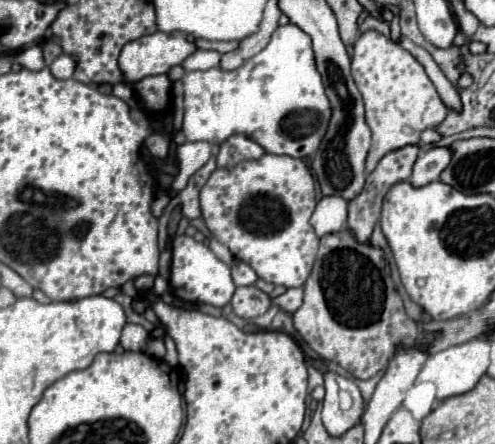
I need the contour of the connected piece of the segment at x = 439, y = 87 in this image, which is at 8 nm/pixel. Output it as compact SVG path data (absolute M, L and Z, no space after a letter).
M400 37L400 41L398 41L406 51L410 51L422 65L424 65L424 69L426 69L426 73L428 73L428 77L430 77L430 81L434 83L434 87L436 87L436 91L438 91L438 95L442 97L442 101L444 101L444 105L446 107L450 107L452 111L462 111L462 103L460 103L460 95L458 95L458 89L444 77L444 73L440 71L440 67L434 63L434 59L430 57L430 53L428 51L424 51L422 47L418 47L418 45L414 45L408 37Z

